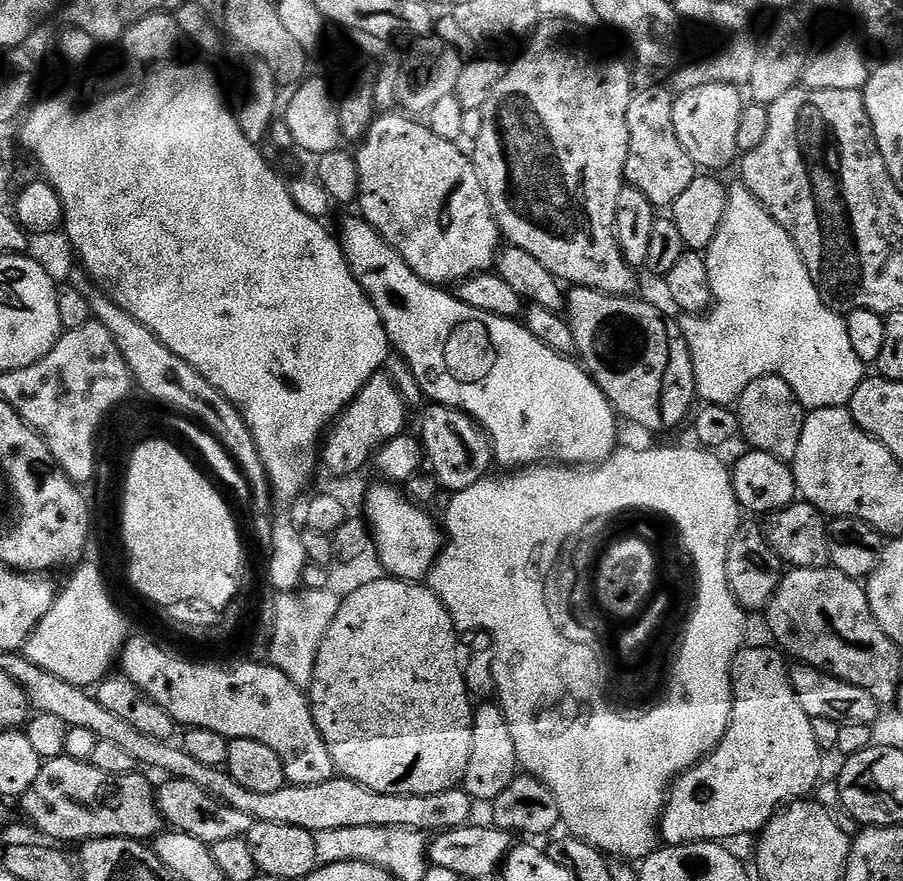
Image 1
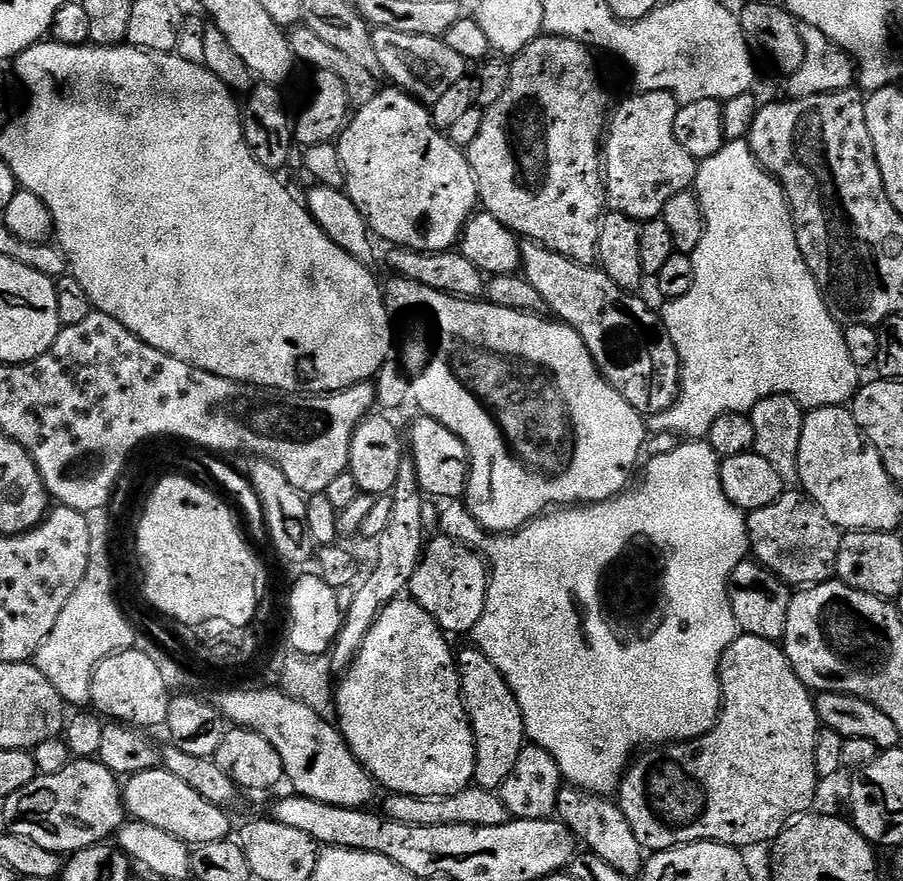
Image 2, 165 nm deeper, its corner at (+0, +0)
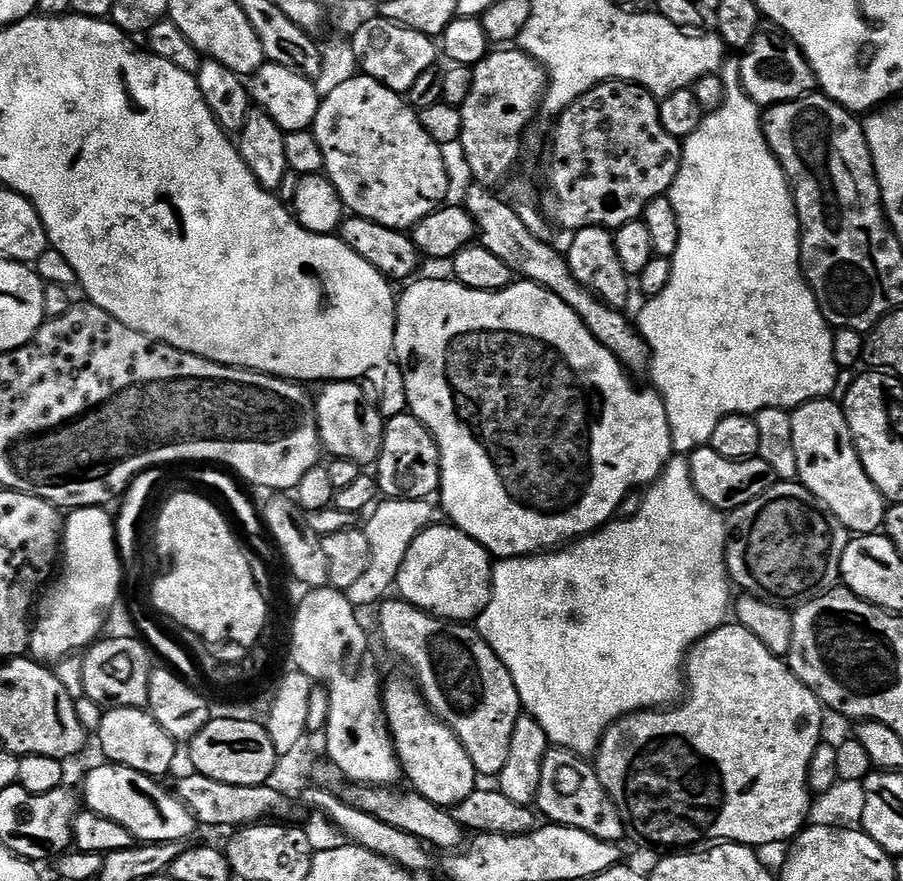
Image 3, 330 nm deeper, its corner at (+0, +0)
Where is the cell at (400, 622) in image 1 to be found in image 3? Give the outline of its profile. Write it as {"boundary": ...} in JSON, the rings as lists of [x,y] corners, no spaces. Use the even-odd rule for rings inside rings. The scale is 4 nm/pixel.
{"boundary":[[[392,680],[389,684],[387,681],[382,692],[384,719],[396,757],[400,760],[400,771],[403,779],[412,783],[409,784],[411,791],[440,808],[451,810],[455,804],[462,802],[462,798],[470,798],[470,794],[476,791],[476,767],[474,762],[470,762],[470,754],[466,754],[462,742],[458,742],[447,724],[429,708],[423,695],[405,680]]]}

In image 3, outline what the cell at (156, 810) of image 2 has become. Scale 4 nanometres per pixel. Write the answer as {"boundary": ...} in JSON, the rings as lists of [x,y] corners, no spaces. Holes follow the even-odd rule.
{"boundary":[[[100,762],[100,765],[97,768],[92,768],[88,773],[84,776],[84,796],[82,792],[82,804],[85,809],[89,812],[93,812],[94,814],[102,814],[102,818],[110,818],[110,822],[116,822],[118,826],[122,826],[125,830],[130,830],[130,834],[132,835],[133,841],[142,843],[142,844],[174,844],[177,842],[188,842],[192,835],[198,831],[198,825],[196,823],[196,819],[192,817],[190,814],[190,810],[183,804],[183,802],[176,797],[171,791],[168,792],[163,788],[161,781],[159,779],[147,776],[146,774],[142,774],[138,770],[130,770],[126,766],[122,766],[121,764],[110,764],[107,762]]]}

